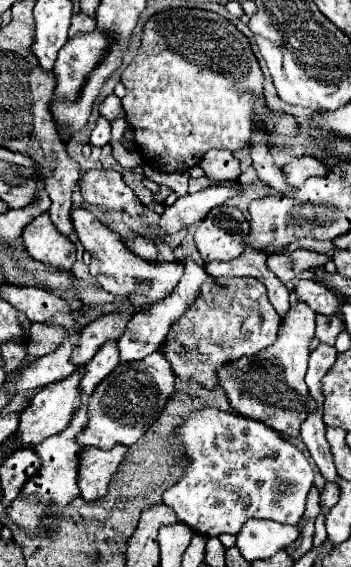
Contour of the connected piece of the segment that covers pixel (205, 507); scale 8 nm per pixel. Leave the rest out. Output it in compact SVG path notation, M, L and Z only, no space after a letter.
M210 407L188 415L184 425L176 431L176 437L182 441L190 465L184 469L184 477L164 493L164 503L174 509L178 521L204 537L218 537L222 533L236 535L246 519L272 519L298 525L306 509L308 491L314 485L314 471L302 451L288 443L280 433L264 427L260 421Z

